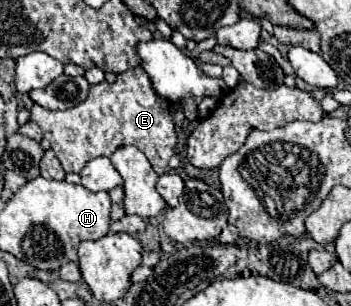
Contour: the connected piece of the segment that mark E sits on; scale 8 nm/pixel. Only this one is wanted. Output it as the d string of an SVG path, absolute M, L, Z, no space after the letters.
M141 67L117 75L113 85L107 81L91 85L87 99L71 109L49 111L33 105L31 121L35 121L51 141L51 149L61 161L65 173L79 173L87 161L95 157L111 157L117 147L133 145L145 153L157 175L165 175L169 173L167 163L177 145L173 105L155 93L151 79Z

